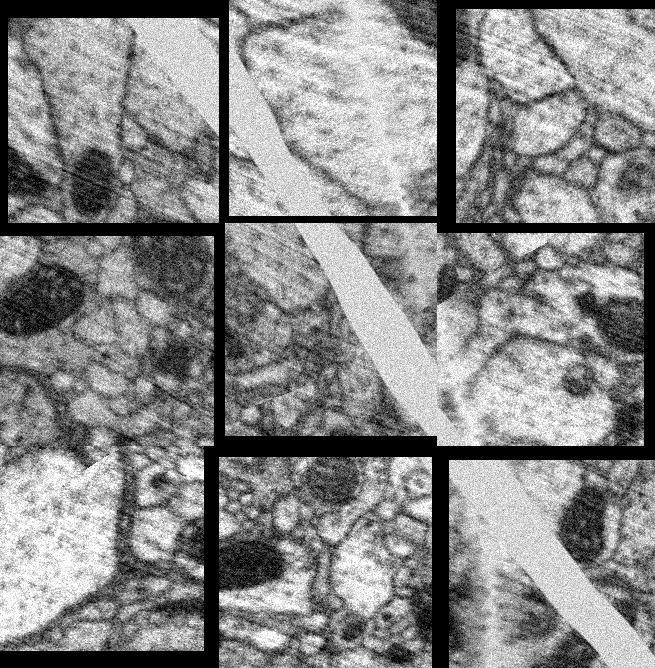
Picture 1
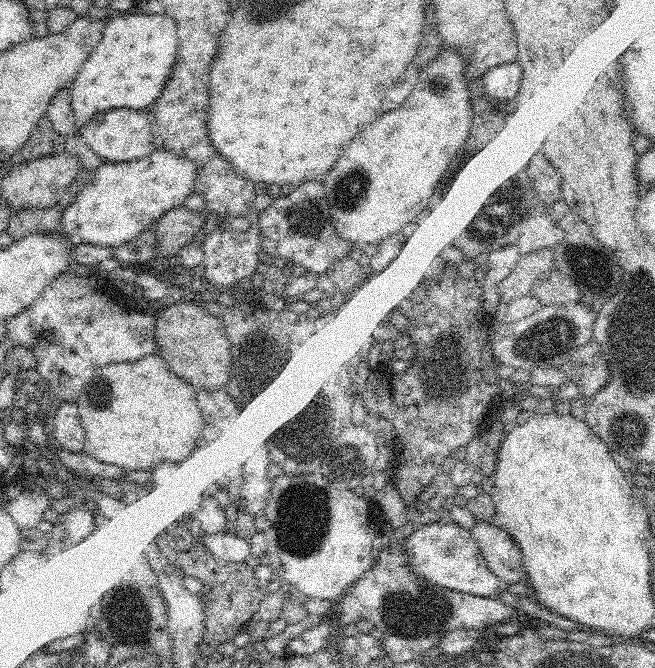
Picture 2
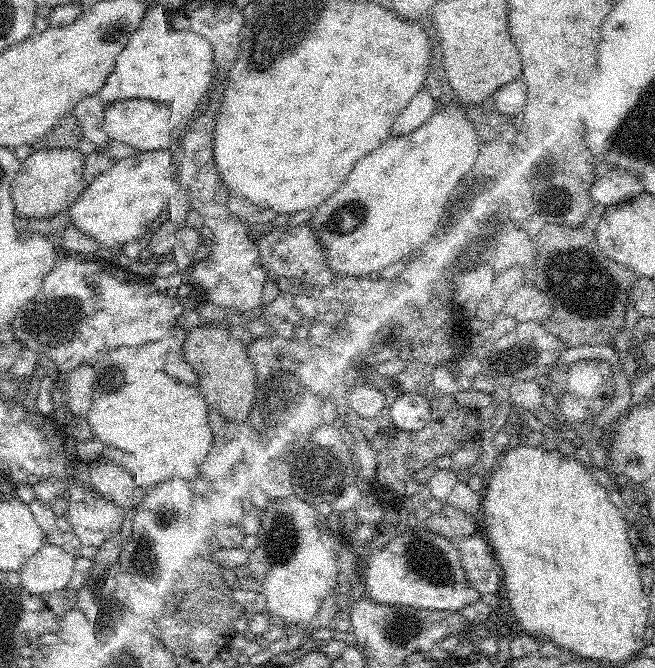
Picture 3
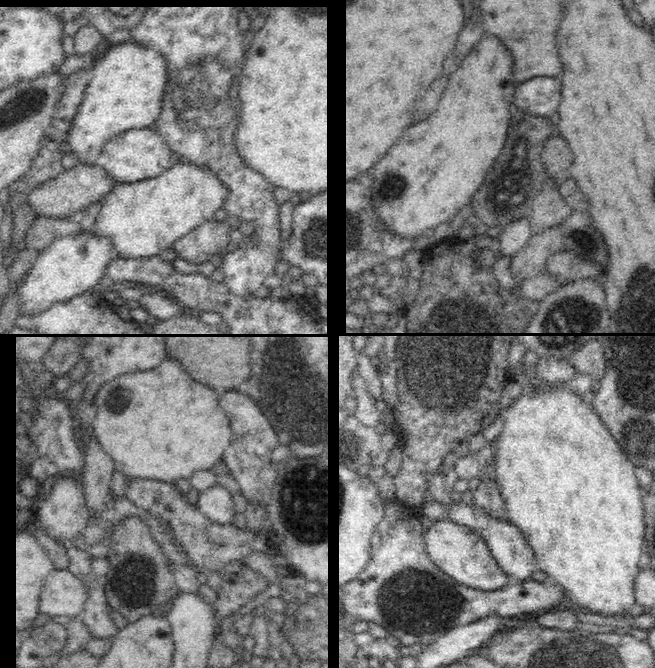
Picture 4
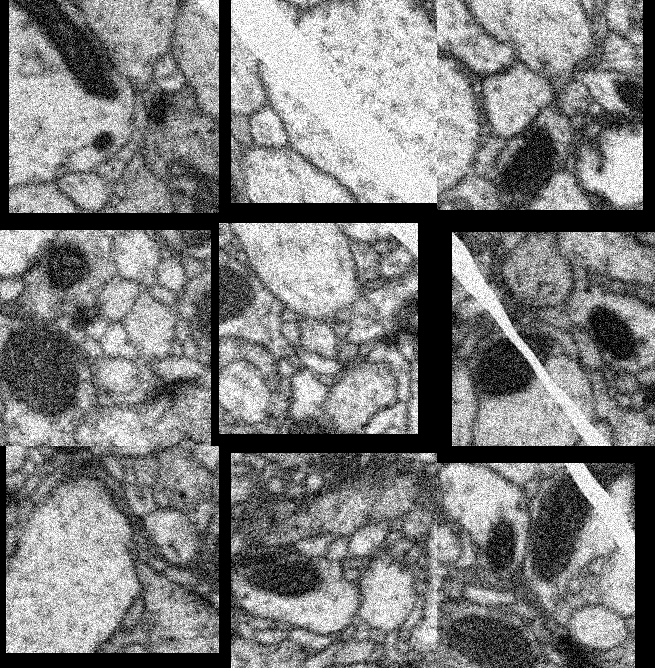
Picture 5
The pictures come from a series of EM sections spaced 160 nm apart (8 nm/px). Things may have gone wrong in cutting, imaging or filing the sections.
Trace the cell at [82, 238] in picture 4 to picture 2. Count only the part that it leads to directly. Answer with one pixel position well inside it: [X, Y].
[11, 280]

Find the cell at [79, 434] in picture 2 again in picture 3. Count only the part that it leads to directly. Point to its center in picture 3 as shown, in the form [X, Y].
[80, 383]

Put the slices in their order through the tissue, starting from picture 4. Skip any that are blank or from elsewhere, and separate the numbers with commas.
4, 2, 3, 1, 5

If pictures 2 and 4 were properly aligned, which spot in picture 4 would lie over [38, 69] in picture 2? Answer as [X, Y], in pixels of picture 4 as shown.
[52, 92]

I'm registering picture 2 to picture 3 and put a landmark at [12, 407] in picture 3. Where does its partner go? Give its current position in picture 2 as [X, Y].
[0, 425]

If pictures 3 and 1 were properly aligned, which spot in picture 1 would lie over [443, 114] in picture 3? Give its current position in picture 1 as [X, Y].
[194, 156]

